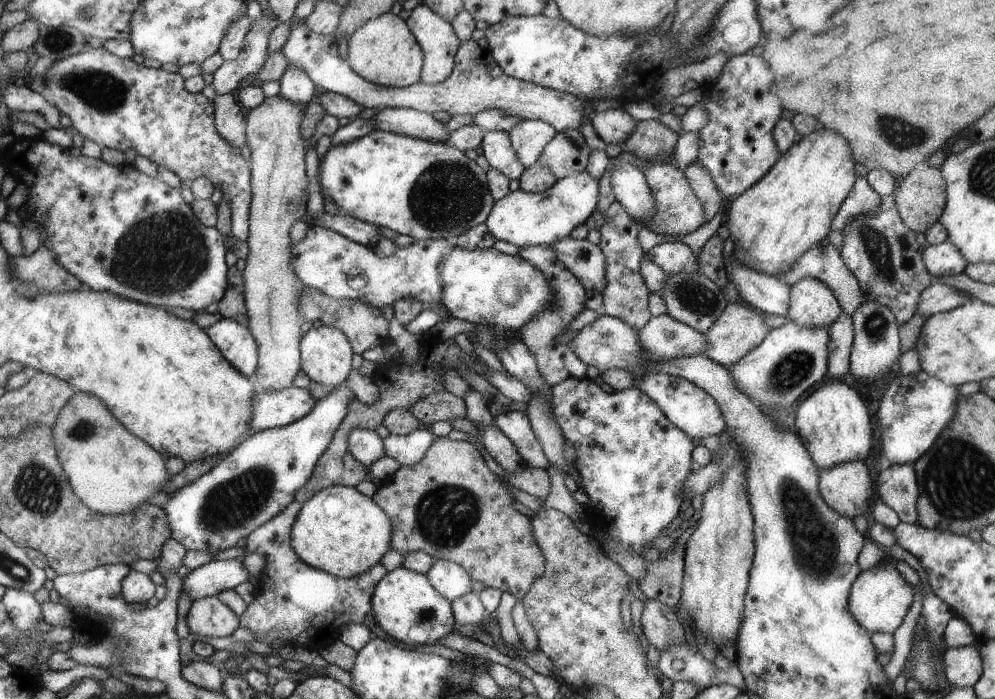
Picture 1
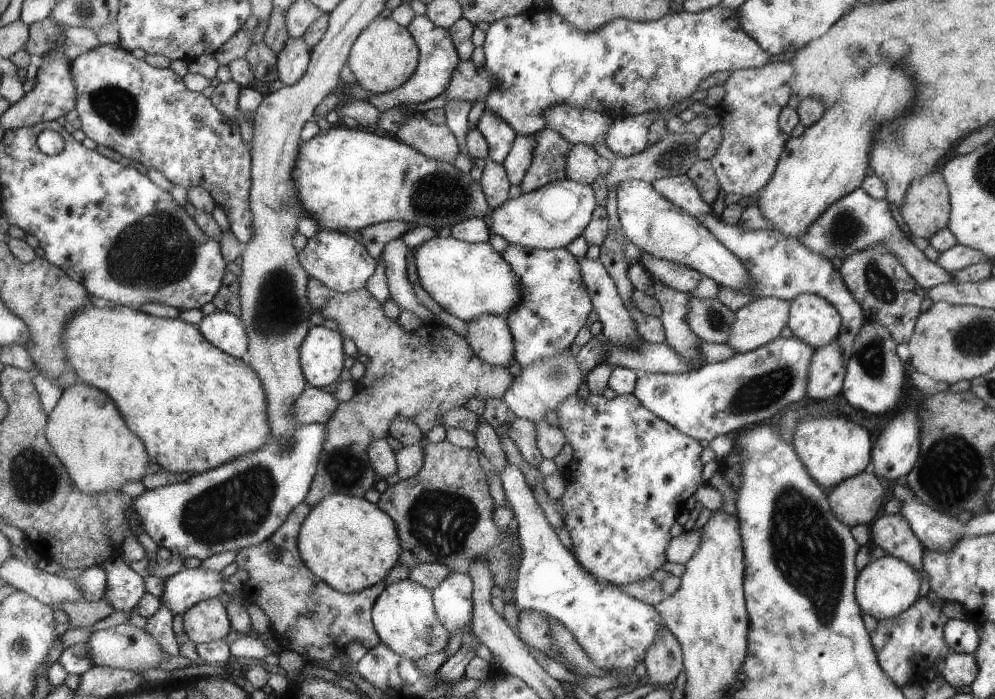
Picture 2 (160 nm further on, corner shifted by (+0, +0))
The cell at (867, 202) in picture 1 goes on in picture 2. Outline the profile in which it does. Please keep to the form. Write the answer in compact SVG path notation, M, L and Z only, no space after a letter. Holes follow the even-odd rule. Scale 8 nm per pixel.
M861 187L856 188L827 207L814 220L814 223L796 239L807 251L820 254L829 260L835 256L843 260L853 255L854 252L882 246L903 264L906 271L918 281L921 288L925 288L924 290L930 289L938 283L952 282L952 276L946 270L927 260L927 257L907 237L904 237L893 216L891 216L889 205L884 198L871 198Z

